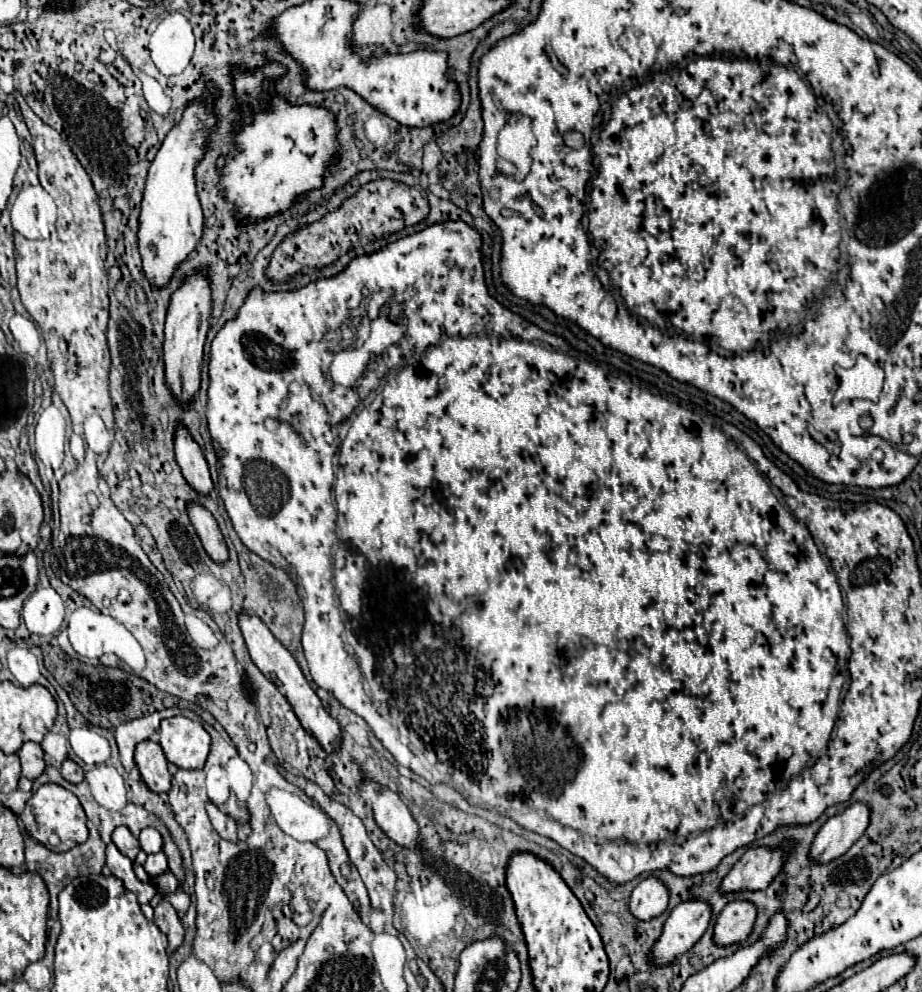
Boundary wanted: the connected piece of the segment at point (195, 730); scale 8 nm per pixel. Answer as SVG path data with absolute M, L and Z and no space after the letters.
M176 715L164 719L158 729L160 745L170 763L180 769L202 769L210 753L210 735L202 723Z

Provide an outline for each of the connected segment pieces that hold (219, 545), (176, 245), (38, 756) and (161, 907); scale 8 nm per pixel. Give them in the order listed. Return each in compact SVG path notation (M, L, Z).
M196 503L188 505L188 515L190 515L190 521L192 521L206 553L210 555L210 559L214 563L226 563L228 561L228 547L224 543L224 537L218 529L214 517L202 505L196 505Z
M202 103L190 105L178 125L166 135L156 159L148 169L140 223L138 223L138 249L142 257L142 271L152 289L162 289L174 277L174 271L198 247L204 229L202 207L196 195L194 165L204 153L204 143L214 125L214 115Z
M32 741L24 743L20 747L20 751L18 751L18 757L20 757L20 763L22 763L22 775L28 777L30 781L36 779L44 771L44 767L46 767L44 759L42 759L44 753L42 753L38 743L32 743Z
M162 899L154 909L154 923L156 927L168 937L168 953L172 955L184 941L184 927L176 909L170 905L168 899Z

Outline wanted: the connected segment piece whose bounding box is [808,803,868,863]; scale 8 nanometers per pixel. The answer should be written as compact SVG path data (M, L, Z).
M854 803L846 811L830 817L818 831L810 847L812 863L828 863L844 855L864 833L868 825L868 805Z

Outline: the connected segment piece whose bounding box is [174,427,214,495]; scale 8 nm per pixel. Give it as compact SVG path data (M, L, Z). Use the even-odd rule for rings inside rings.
M186 429L176 431L176 461L182 469L182 475L188 483L192 483L194 491L200 491L200 495L210 495L214 485L210 479L208 463L198 447L198 443L188 435Z

